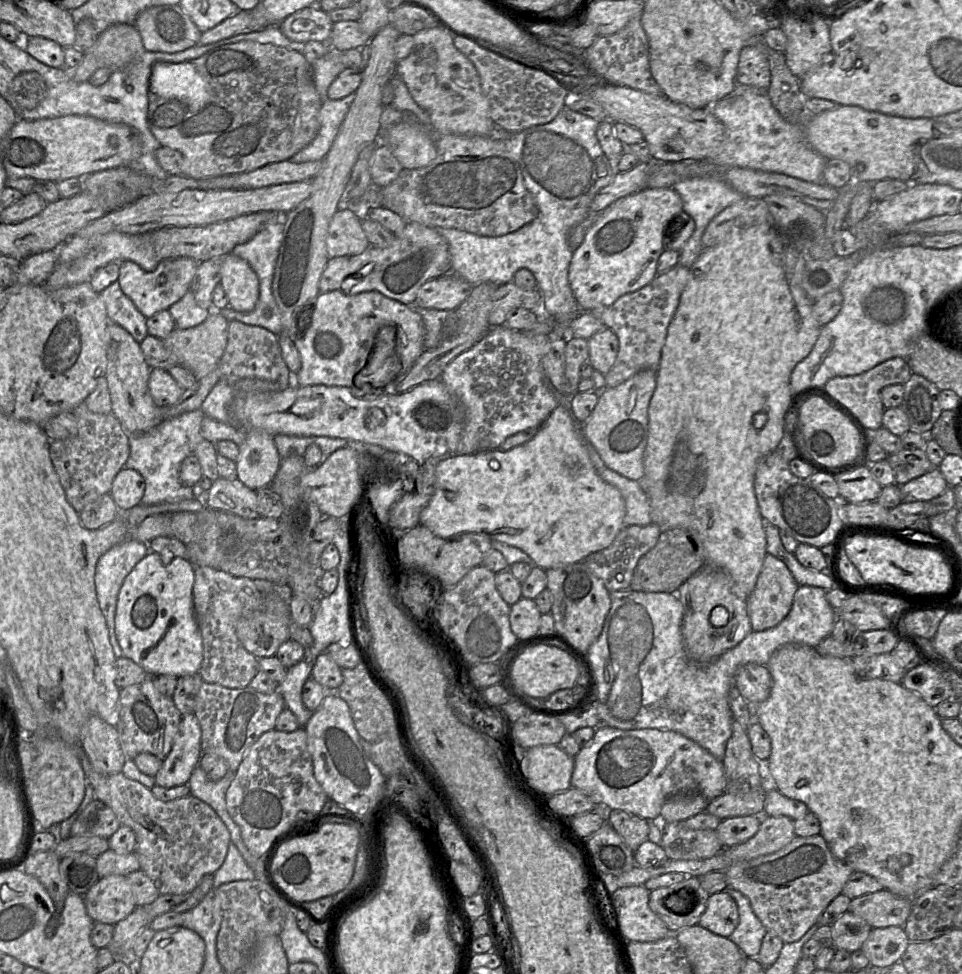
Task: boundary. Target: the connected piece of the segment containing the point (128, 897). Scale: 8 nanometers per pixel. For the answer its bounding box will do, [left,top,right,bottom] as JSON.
[83,875,136,925]

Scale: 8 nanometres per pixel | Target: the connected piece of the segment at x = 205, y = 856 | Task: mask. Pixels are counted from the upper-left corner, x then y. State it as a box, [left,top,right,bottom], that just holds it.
[75,744,230,895]

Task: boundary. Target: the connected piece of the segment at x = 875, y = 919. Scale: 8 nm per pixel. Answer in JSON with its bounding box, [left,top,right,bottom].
[848,889,913,928]

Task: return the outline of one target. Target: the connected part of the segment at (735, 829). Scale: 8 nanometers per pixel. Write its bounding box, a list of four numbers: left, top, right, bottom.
[715,815,761,847]

